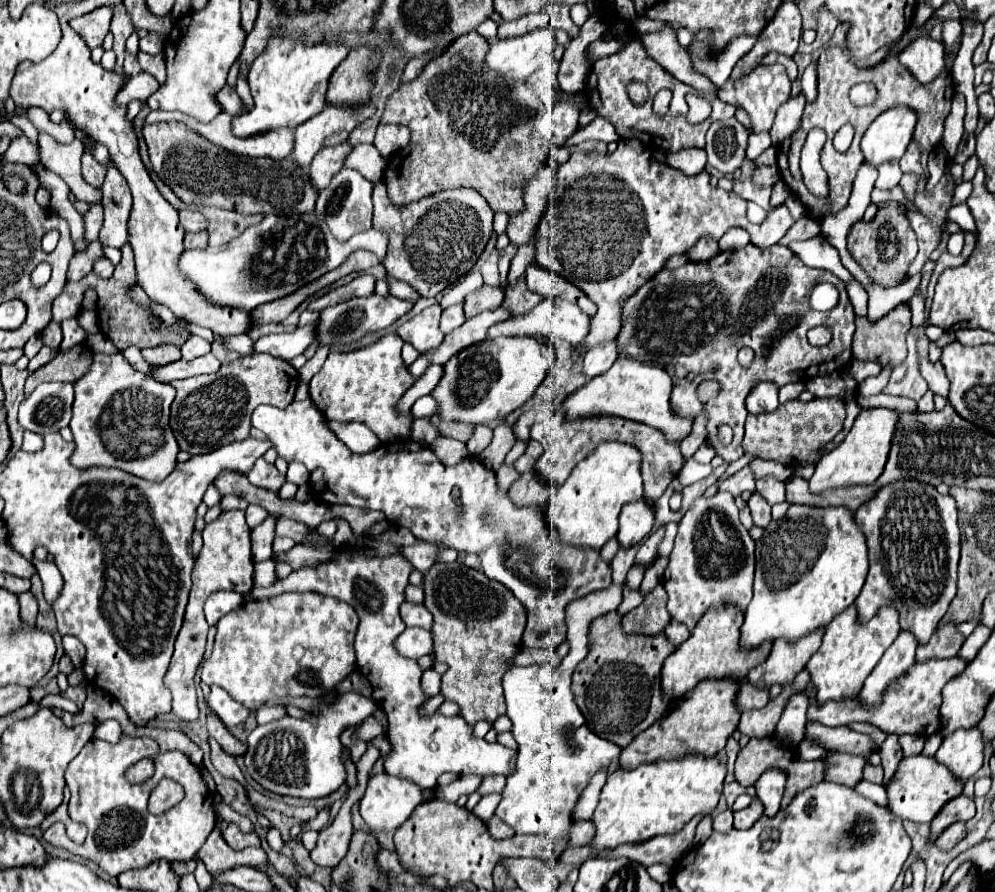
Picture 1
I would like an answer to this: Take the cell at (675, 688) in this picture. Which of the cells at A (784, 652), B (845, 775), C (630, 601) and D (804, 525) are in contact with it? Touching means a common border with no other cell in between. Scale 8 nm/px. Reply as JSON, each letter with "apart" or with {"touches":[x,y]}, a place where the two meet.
{"A":{"touches":[762,662]},"B":"apart","C":"apart","D":{"touches":[740,636]}}

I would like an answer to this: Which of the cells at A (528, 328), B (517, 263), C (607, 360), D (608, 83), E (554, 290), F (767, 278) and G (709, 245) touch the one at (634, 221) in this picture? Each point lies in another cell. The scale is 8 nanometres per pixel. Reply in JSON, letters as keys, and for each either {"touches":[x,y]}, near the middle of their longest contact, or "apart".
{"A":{"touches":[585,337]},"B":{"touches":[534,251]},"C":{"touches":[596,344]},"D":{"touches":[638,141]},"E":{"touches":[571,283]},"F":{"touches":[630,297]},"G":{"touches":[700,238]}}

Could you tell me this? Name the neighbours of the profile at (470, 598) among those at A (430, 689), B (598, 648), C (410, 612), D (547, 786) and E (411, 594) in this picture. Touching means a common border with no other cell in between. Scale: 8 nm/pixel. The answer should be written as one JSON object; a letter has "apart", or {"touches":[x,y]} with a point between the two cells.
{"A":{"touches":[440,683]},"B":"apart","C":{"touches":[430,615]},"D":{"touches":[502,690]},"E":{"touches":[423,594]}}

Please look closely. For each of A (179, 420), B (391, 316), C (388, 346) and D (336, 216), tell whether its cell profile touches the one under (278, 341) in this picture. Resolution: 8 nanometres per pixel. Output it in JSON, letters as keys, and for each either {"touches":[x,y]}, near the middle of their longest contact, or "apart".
{"A":{"touches":[273,355]},"B":{"touches":[317,330]},"C":"apart","D":"apart"}

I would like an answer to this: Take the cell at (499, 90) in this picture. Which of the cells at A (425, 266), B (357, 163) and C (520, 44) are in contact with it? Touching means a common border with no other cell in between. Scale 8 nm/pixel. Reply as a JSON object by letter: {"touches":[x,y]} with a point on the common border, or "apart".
{"A":{"touches":[437,193]},"B":{"touches":[384,170]},"C":{"touches":[489,67]}}

